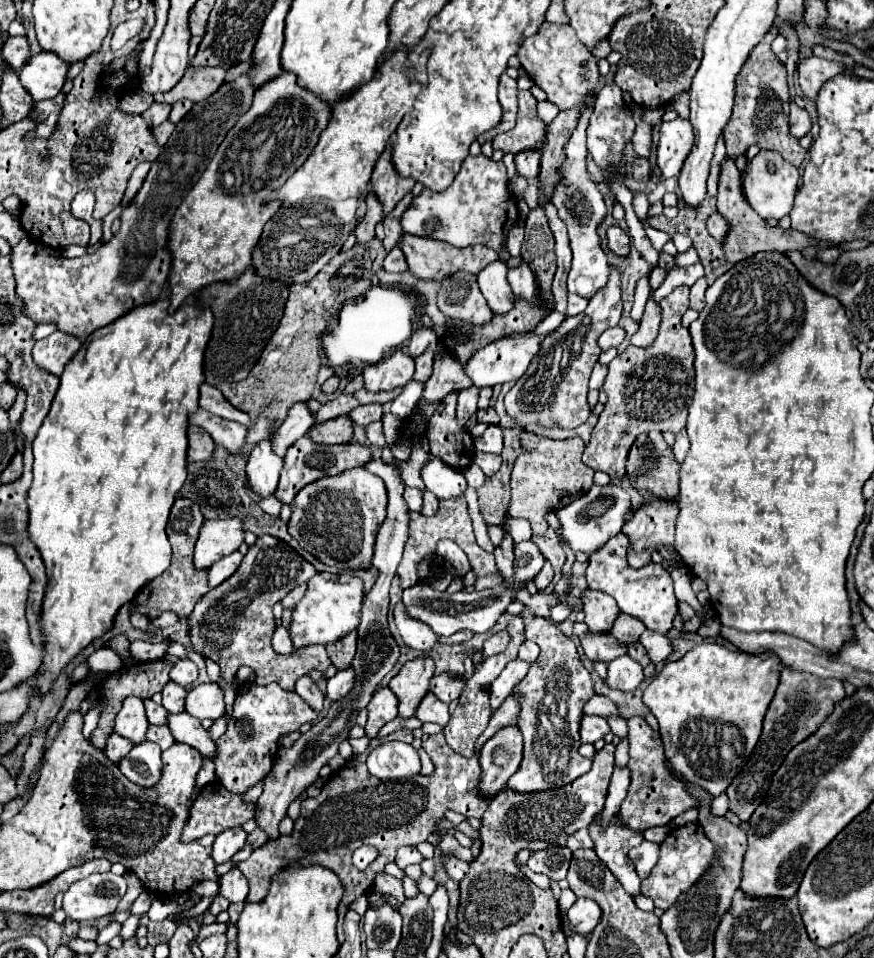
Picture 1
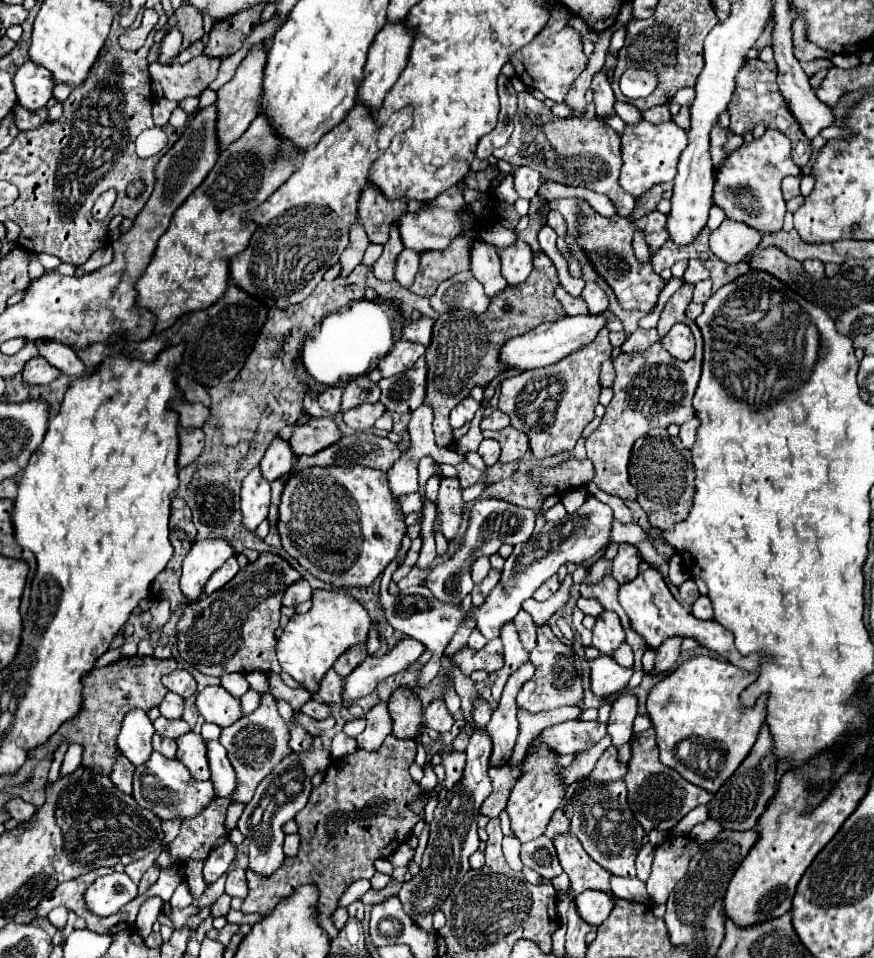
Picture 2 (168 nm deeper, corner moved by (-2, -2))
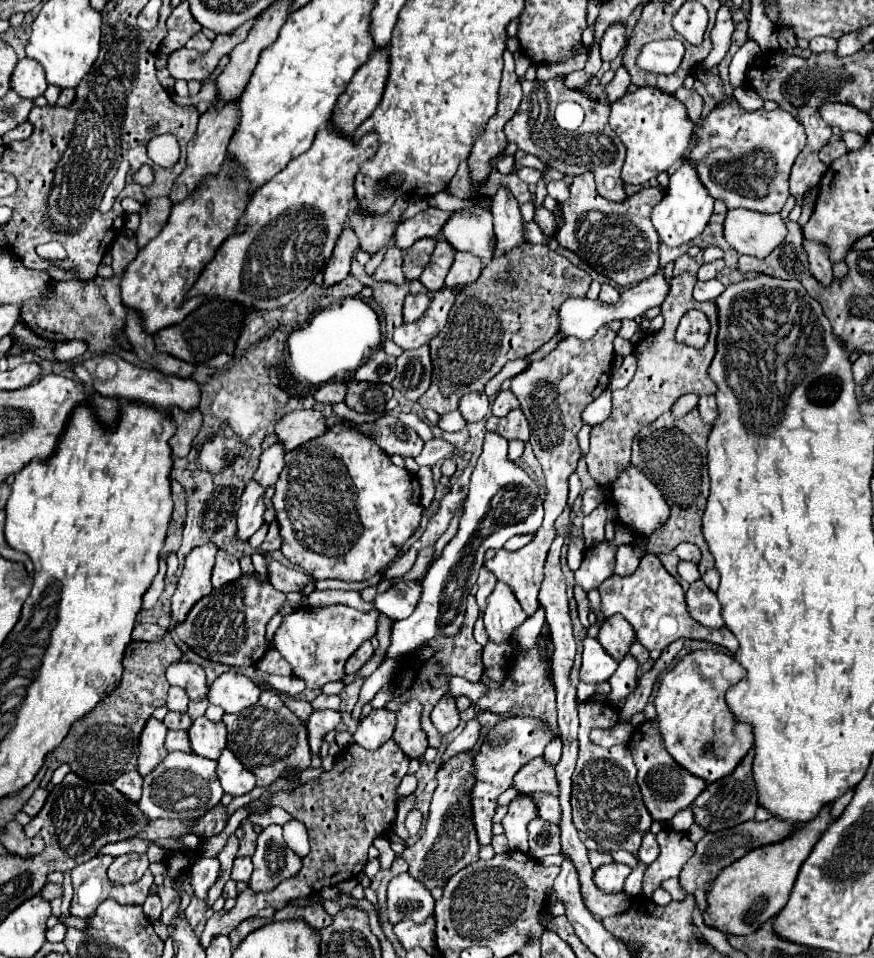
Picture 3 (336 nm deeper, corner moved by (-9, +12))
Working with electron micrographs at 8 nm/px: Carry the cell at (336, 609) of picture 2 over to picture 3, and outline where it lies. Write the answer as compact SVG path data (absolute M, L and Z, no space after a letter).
M334 604L324 608L298 608L284 616L274 644L282 658L290 664L292 674L306 682L306 688L322 688L328 682L342 680L346 660L376 634L378 612L358 612L354 608Z

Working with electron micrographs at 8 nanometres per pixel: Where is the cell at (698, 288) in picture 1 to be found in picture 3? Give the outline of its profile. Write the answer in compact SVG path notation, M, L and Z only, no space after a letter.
M714 260L708 264L702 264L698 270L698 280L712 280L716 278L716 274L724 268L724 260Z

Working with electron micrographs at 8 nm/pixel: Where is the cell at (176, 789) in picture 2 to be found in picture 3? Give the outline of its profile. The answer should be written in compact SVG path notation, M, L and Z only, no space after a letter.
M168 752L164 762L160 762L146 778L144 778L144 792L138 802L142 814L148 820L154 818L178 818L178 820L192 820L210 812L222 798L224 790L218 784L216 776L216 760L202 758L198 754L186 752Z

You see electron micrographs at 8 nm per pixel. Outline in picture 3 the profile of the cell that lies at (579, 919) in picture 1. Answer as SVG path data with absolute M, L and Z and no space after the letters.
M610 862L610 864L602 864L596 872L594 872L594 884L602 890L602 892L622 892L624 888L624 880L628 878L628 874L632 872L630 866L626 864L618 864L618 862Z

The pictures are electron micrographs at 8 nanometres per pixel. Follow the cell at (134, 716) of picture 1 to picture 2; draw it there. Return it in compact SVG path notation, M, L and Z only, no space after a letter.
M131 710L125 714L121 732L117 736L117 746L119 750L135 764L147 762L149 754L153 752L151 748L151 736L155 734L155 728L143 710Z

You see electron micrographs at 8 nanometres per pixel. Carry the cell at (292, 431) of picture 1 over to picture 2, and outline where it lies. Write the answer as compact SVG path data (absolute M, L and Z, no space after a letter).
M277 436L271 442L271 446L267 448L267 452L265 452L265 456L263 456L259 466L261 466L263 476L269 482L273 482L273 480L285 476L291 470L291 464L293 464L293 450L291 450L287 440Z

